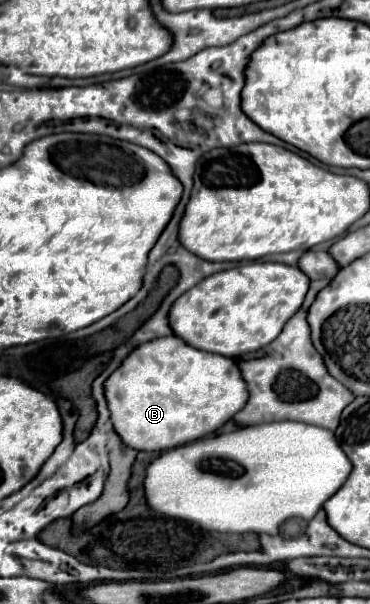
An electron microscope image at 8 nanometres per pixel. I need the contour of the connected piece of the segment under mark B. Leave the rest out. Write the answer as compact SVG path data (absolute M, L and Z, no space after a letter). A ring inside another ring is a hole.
M177 335L159 337L133 349L129 357L125 357L125 361L119 365L119 369L109 375L103 387L115 433L127 447L139 451L165 451L201 439L219 429L225 421L229 421L249 397L247 385L233 359L199 351L187 345Z

